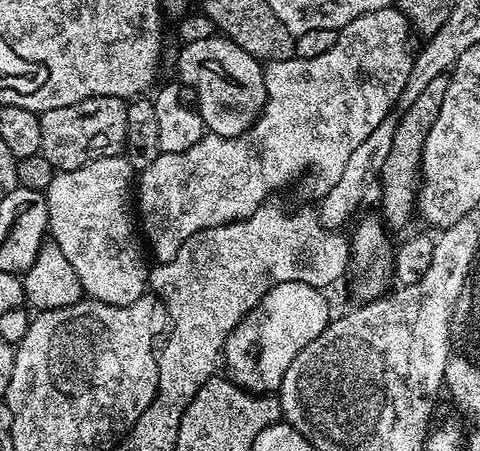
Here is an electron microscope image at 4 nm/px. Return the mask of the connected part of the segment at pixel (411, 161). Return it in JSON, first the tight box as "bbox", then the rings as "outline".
{"bbox":[378,75,448,228],"outline":[[[448,75],[438,76],[415,101],[399,112],[394,129],[394,145],[390,145],[390,153],[382,165],[378,176],[378,191],[380,187],[379,214],[389,228],[404,227],[411,221],[416,211],[416,192],[421,182],[420,162],[422,149],[426,143],[426,133],[430,133],[430,125],[434,125],[434,117],[438,117],[438,109],[442,109],[442,100],[446,98]]]}

